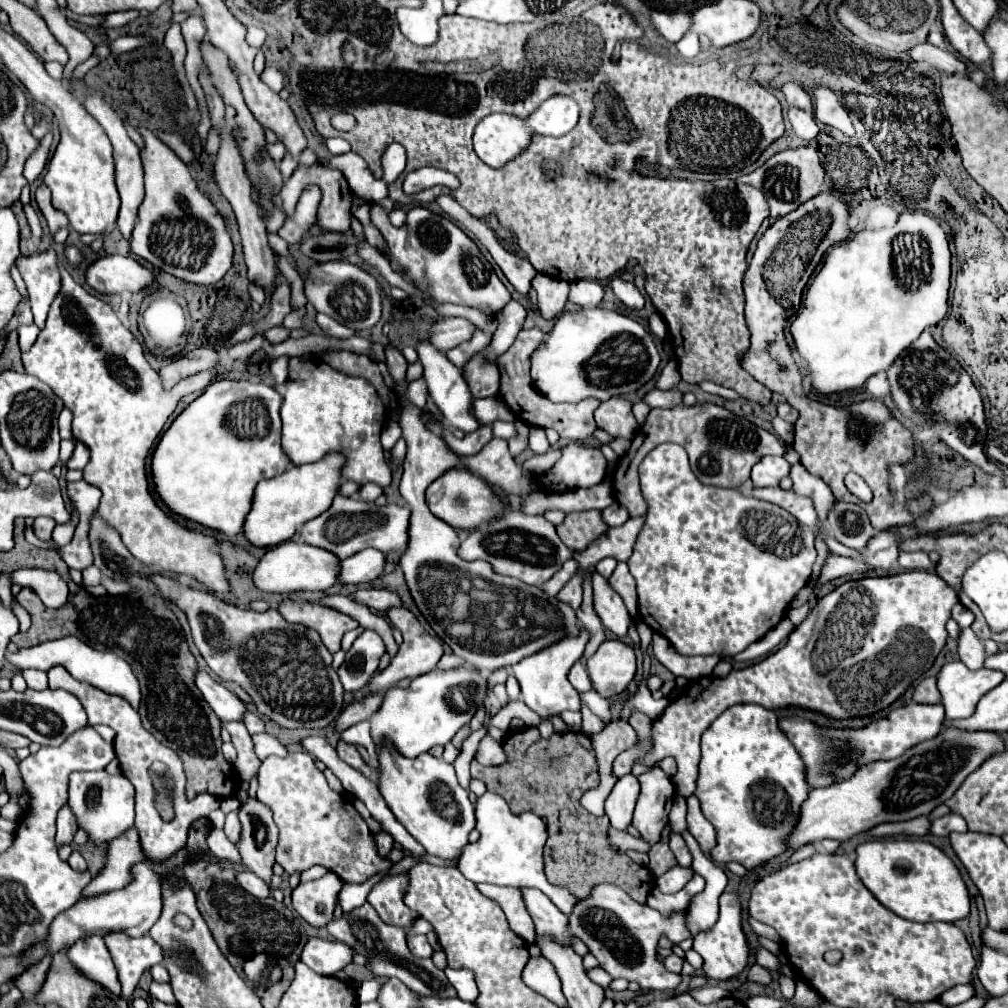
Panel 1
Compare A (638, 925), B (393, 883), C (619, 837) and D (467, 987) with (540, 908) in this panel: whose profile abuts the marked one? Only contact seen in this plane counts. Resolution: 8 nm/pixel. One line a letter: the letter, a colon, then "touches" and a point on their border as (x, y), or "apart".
A: touches (568, 926)
B: apart
C: apart
D: apart

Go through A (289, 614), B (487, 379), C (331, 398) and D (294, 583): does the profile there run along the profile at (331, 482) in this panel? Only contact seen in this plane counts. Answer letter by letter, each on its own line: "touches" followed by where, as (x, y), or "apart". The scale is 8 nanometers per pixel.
A: apart
B: apart
C: touches (322, 459)
D: touches (281, 542)

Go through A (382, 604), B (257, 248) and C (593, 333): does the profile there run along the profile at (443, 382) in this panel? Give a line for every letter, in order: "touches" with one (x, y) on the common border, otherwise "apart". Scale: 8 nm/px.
A: apart
B: apart
C: apart

